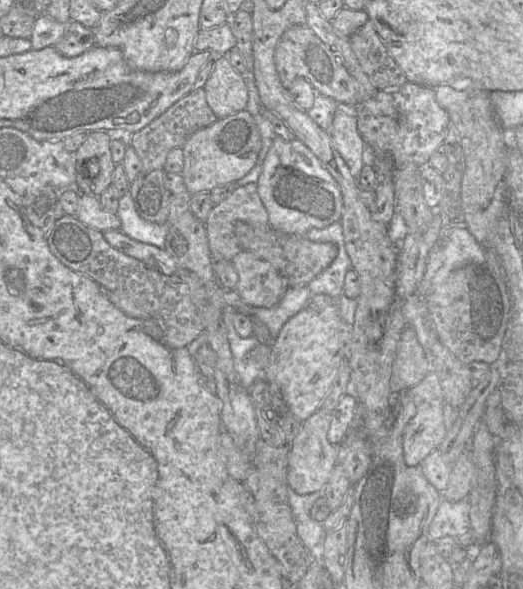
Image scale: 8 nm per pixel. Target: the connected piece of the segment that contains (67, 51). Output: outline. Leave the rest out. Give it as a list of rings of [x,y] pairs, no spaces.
[[[68,21],[62,38],[54,45],[63,56],[77,57],[95,46],[94,30],[75,21]]]

